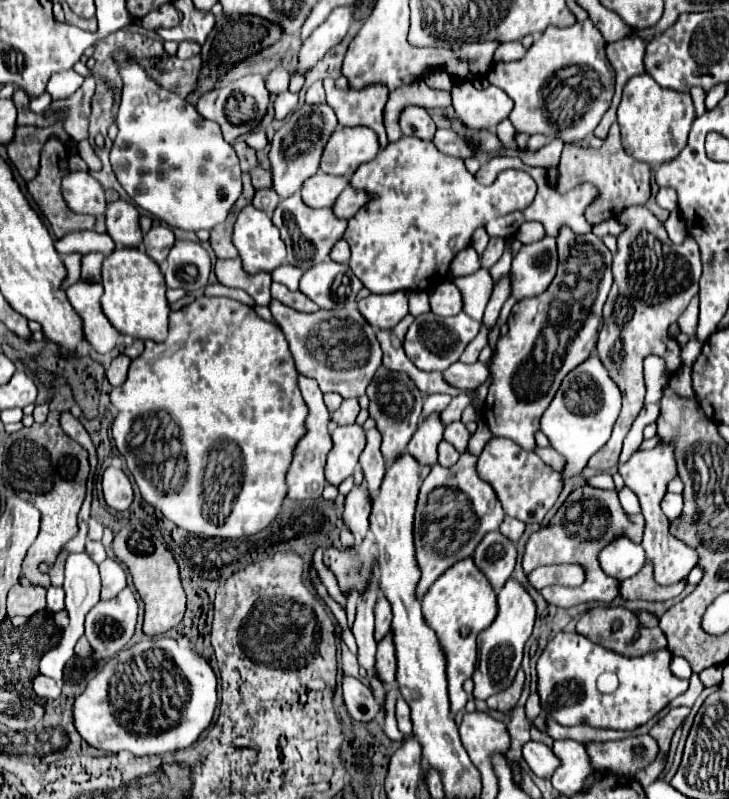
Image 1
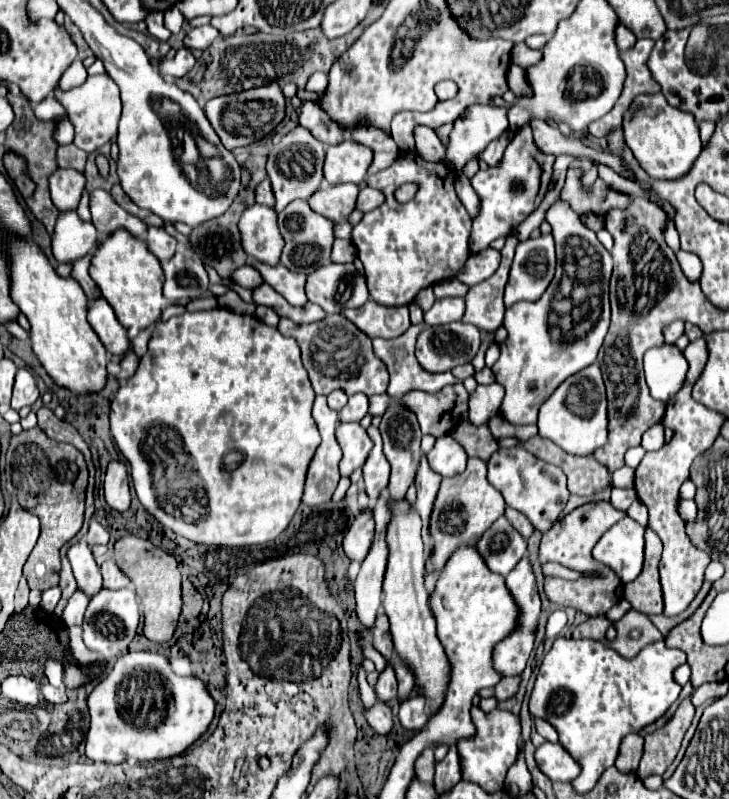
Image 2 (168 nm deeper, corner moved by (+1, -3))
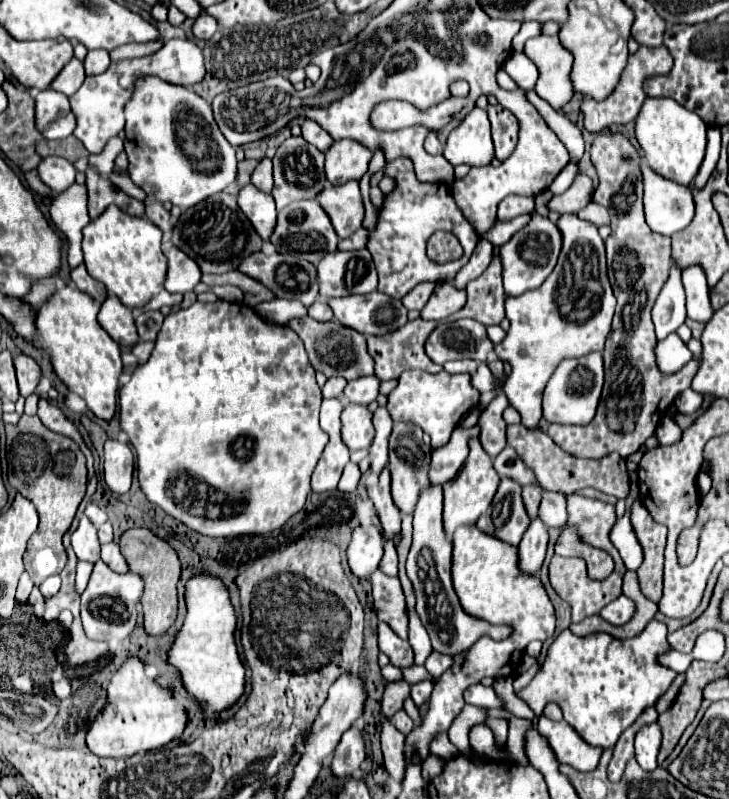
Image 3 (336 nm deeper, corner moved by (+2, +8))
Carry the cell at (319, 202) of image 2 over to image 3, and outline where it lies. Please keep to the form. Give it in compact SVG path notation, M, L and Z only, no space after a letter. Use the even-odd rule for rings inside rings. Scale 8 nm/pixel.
M347 181L343 185L327 185L319 197L319 205L331 217L331 223L339 235L345 239L361 229L363 221L363 201L357 181Z

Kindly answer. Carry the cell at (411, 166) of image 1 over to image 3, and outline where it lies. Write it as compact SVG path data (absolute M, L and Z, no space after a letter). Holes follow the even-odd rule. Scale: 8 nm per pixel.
M397 157L395 161L389 161L383 167L383 173L385 177L391 177L395 181L395 189L385 195L383 205L379 209L377 225L375 229L369 231L369 239L367 239L367 249L379 273L379 291L387 293L389 297L401 299L421 281L439 281L439 279L453 281L455 273L469 261L469 255L473 253L479 241L479 235L463 217L461 209L455 205L449 185L417 181L413 173L413 165L411 161L407 161L407 157ZM439 229L449 231L457 239L461 239L461 247L463 247L461 259L449 261L445 265L437 265L425 255L427 239Z

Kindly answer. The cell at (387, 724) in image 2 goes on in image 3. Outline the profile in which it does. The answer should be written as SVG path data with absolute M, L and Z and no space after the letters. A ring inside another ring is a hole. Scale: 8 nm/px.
M399 709L399 711L393 715L393 725L395 725L403 735L407 735L407 733L413 729L413 719L411 719L403 709Z

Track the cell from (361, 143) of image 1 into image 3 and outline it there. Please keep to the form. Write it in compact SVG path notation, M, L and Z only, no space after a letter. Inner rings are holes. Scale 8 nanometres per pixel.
M343 139L335 141L327 151L325 151L325 173L327 179L337 185L345 183L349 179L361 179L367 173L367 165L371 159L373 151L363 149L359 141Z

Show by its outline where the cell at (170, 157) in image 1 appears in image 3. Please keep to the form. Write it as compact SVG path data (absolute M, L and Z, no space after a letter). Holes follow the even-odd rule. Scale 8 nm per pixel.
M143 75L135 81L135 89L131 101L125 109L125 153L129 159L129 177L131 181L141 187L147 197L155 197L155 201L171 203L181 209L189 209L199 201L221 193L227 185L231 185L237 177L237 159L235 149L229 141L225 141L223 133L219 131L213 115L211 105L201 99L195 91L181 85L171 85L161 81L155 75ZM183 107L189 107L195 115L209 119L209 135L213 135L213 143L219 141L219 165L209 173L195 173L189 157L179 149L175 137L175 119Z

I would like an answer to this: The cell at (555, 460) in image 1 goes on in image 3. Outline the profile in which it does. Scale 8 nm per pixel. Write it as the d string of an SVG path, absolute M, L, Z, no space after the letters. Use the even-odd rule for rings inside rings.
M509 425L507 427L507 443L517 451L517 455L525 461L529 469L533 469L539 479L547 485L543 485L549 491L561 491L565 495L571 495L579 489L593 487L599 489L607 495L615 497L625 497L629 491L629 479L627 479L627 469L625 469L625 459L619 457L619 453L609 453L607 457L601 459L581 459L571 453L565 453L551 441L549 433L539 427L539 429L527 429L525 425Z

